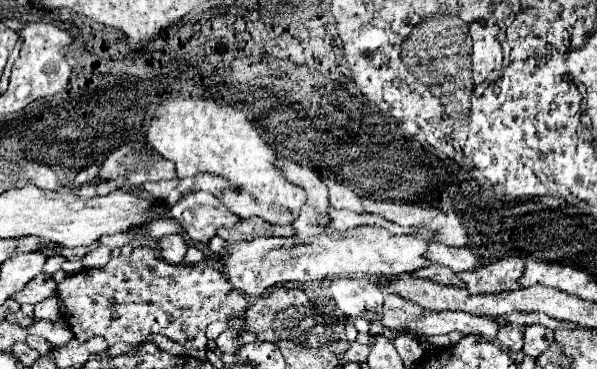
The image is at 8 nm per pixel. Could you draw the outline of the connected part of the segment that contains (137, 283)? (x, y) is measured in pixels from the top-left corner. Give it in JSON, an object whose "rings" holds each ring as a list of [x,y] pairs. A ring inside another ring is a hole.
{"rings":[[[148,246],[134,248],[128,258],[116,254],[104,268],[90,268],[74,276],[66,276],[66,280],[58,284],[58,296],[66,306],[66,322],[76,340],[84,342],[92,336],[102,336],[108,340],[110,346],[114,346],[116,342],[138,346],[144,344],[150,334],[162,334],[184,348],[206,348],[206,326],[210,322],[228,322],[232,314],[244,312],[248,308],[244,292],[236,290],[226,274],[222,274],[218,268],[208,264],[170,264]]]}

